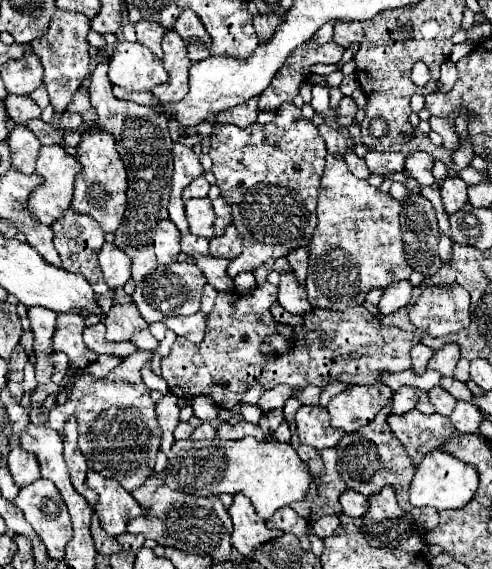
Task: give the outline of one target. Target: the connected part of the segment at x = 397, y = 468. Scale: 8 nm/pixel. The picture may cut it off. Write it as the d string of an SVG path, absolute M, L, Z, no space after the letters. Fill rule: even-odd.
M390 402L384 408L384 412L380 412L368 426L360 428L358 432L346 434L340 440L340 444L336 444L336 454L338 454L336 468L338 468L340 478L344 480L344 484L348 488L352 488L354 492L360 492L364 496L372 496L372 494L380 492L384 486L392 486L396 490L396 498L398 498L400 508L404 508L408 514L412 514L416 524L424 532L430 532L430 530L434 530L438 526L440 516L438 516L438 512L434 508L416 510L414 506L410 506L410 502L408 502L408 486L410 486L410 480L414 476L416 466L408 458L404 448L400 446L400 442L394 436L394 432L388 428L388 424L386 424L386 416L388 414L390 414Z

